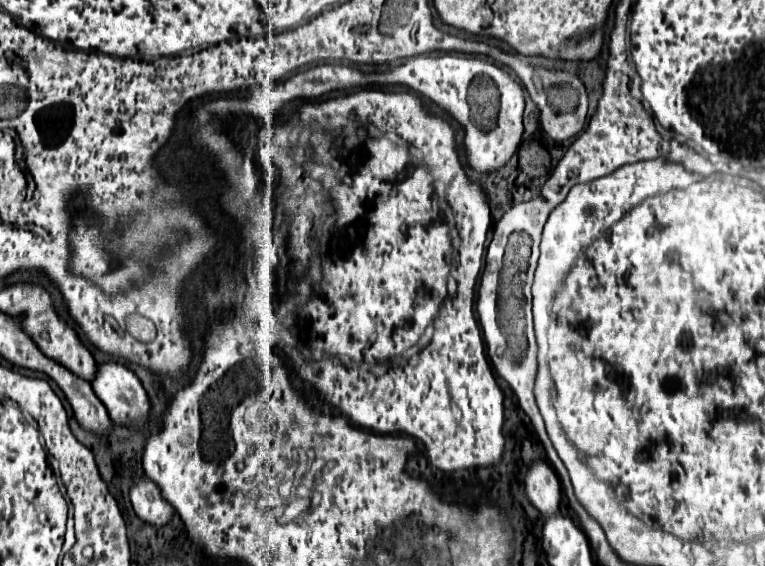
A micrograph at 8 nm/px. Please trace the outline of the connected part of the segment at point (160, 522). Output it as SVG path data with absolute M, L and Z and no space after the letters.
M146 478L136 480L130 490L130 500L136 516L154 528L166 526L174 516L174 508L162 500L158 486Z

